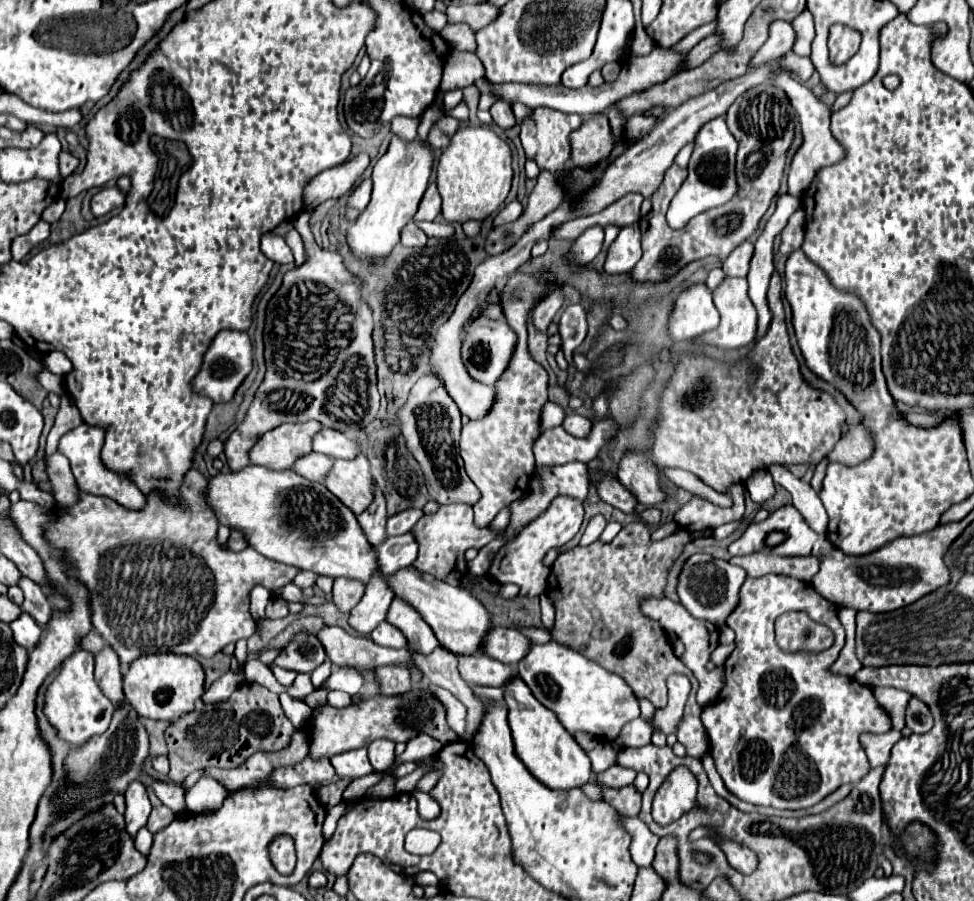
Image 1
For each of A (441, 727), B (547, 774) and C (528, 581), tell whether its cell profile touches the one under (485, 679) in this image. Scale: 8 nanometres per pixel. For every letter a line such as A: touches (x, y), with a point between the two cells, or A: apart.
A: apart
B: touches (510, 680)
C: apart

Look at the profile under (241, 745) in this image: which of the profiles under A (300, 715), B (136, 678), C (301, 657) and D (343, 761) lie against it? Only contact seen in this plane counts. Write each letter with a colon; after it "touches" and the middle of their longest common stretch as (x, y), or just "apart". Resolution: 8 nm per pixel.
A: touches (284, 712)
B: touches (182, 715)
C: apart
D: apart

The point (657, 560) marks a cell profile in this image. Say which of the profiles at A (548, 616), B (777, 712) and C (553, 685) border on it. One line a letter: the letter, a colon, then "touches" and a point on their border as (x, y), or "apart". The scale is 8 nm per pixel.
A: touches (554, 609)
B: touches (704, 728)
C: touches (598, 663)

